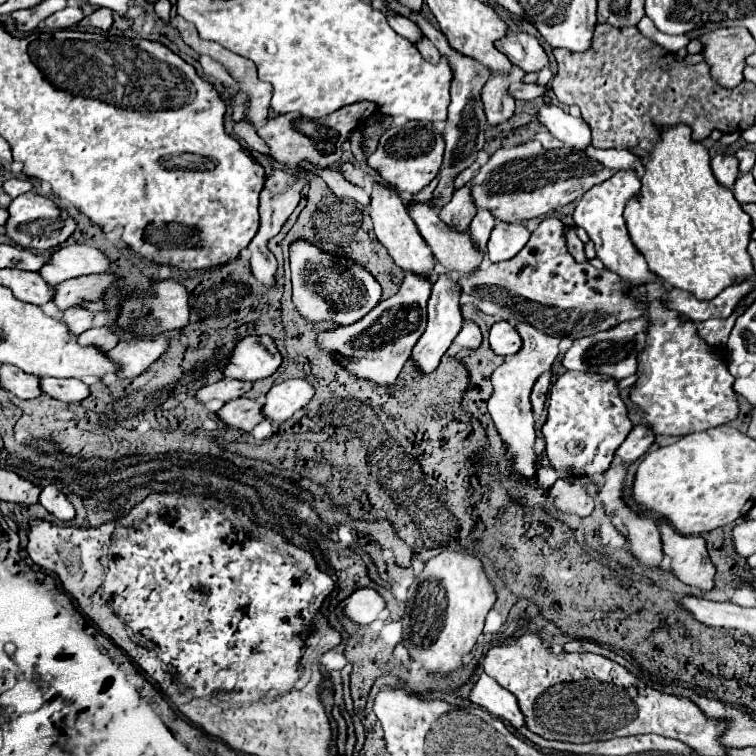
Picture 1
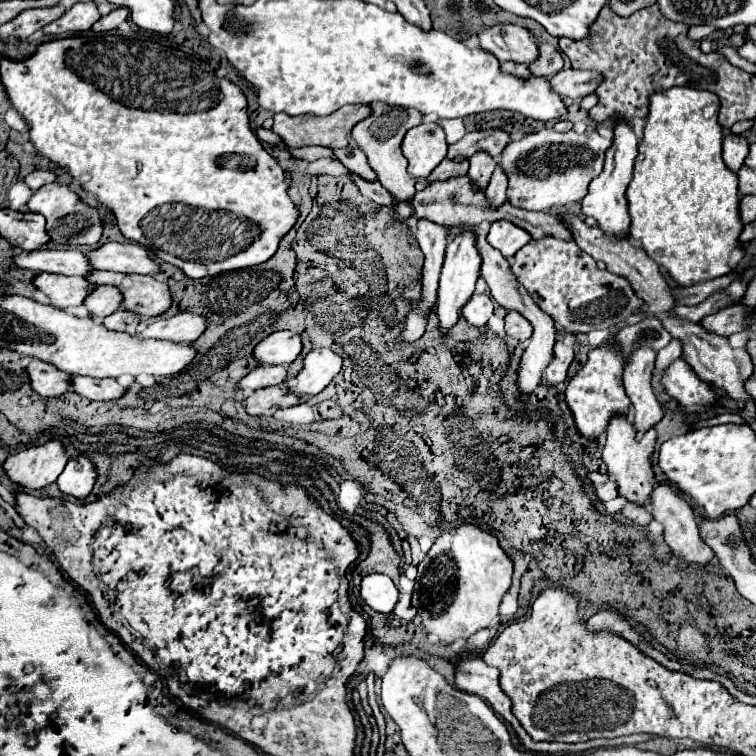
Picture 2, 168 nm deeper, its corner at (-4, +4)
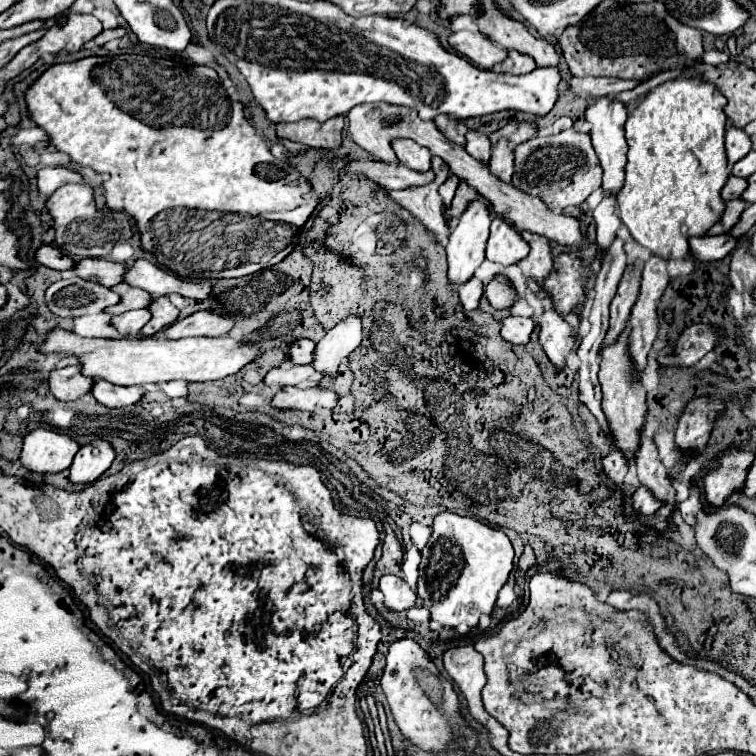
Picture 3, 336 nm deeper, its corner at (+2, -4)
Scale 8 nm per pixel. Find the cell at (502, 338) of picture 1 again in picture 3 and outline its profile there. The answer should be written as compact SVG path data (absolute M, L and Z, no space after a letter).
M507 317L503 319L501 337L513 345L525 345L529 343L529 335L533 331L535 323L529 317Z

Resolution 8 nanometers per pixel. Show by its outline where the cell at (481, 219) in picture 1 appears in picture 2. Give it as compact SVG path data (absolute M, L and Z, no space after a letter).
M497 167L493 171L493 175L491 175L491 181L489 181L487 191L485 191L487 193L487 199L491 201L493 207L505 203L505 199L507 199L505 191L507 191L507 175L505 175L505 171L501 167Z

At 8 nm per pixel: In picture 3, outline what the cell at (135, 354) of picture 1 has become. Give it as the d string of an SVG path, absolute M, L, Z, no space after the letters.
M197 311L185 319L171 323L165 331L165 339L183 339L183 337L223 337L233 327L233 321L211 311Z

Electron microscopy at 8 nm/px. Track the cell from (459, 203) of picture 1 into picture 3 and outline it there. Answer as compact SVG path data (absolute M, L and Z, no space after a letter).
M469 131L467 133L467 145L465 151L477 161L487 163L491 157L491 143L487 139L485 133L477 133L477 131Z

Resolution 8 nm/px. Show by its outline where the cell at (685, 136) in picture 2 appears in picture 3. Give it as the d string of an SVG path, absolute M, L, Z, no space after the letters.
M697 77L671 79L651 89L625 123L625 137L629 151L625 167L625 185L617 195L621 221L625 223L625 227L639 245L647 247L653 255L661 259L691 257L689 239L707 235L707 231L723 217L725 201L721 197L721 189L729 179L727 163L731 169L739 159L743 159L751 151L751 139L743 133L743 129L729 127L725 133L725 121L727 121L723 113L725 103L727 99L713 85Z

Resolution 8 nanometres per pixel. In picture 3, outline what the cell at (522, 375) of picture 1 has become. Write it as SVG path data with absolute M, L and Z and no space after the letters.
M495 277L485 287L485 295L493 309L511 309L517 303L517 291L511 285L511 281L507 281L507 279L501 281L499 277Z

